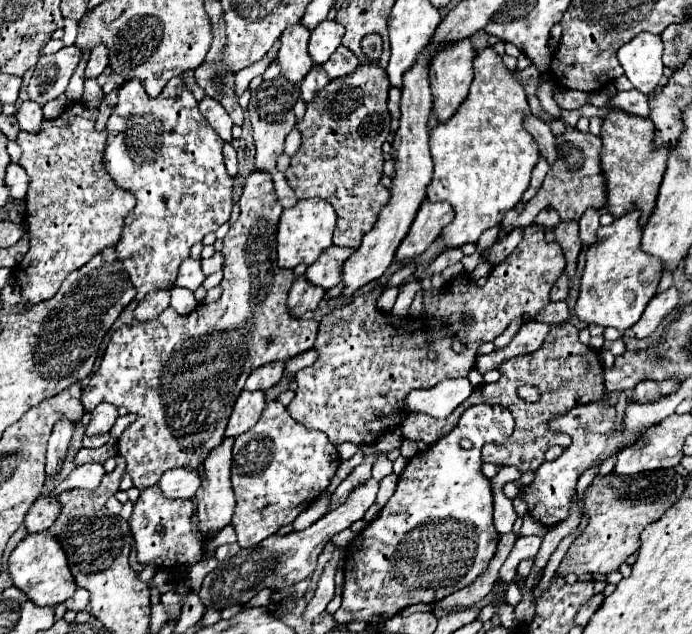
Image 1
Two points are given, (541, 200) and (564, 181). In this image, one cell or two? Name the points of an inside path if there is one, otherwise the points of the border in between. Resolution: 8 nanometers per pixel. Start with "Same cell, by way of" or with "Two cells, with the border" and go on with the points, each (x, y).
Same cell, by way of (553, 194)

